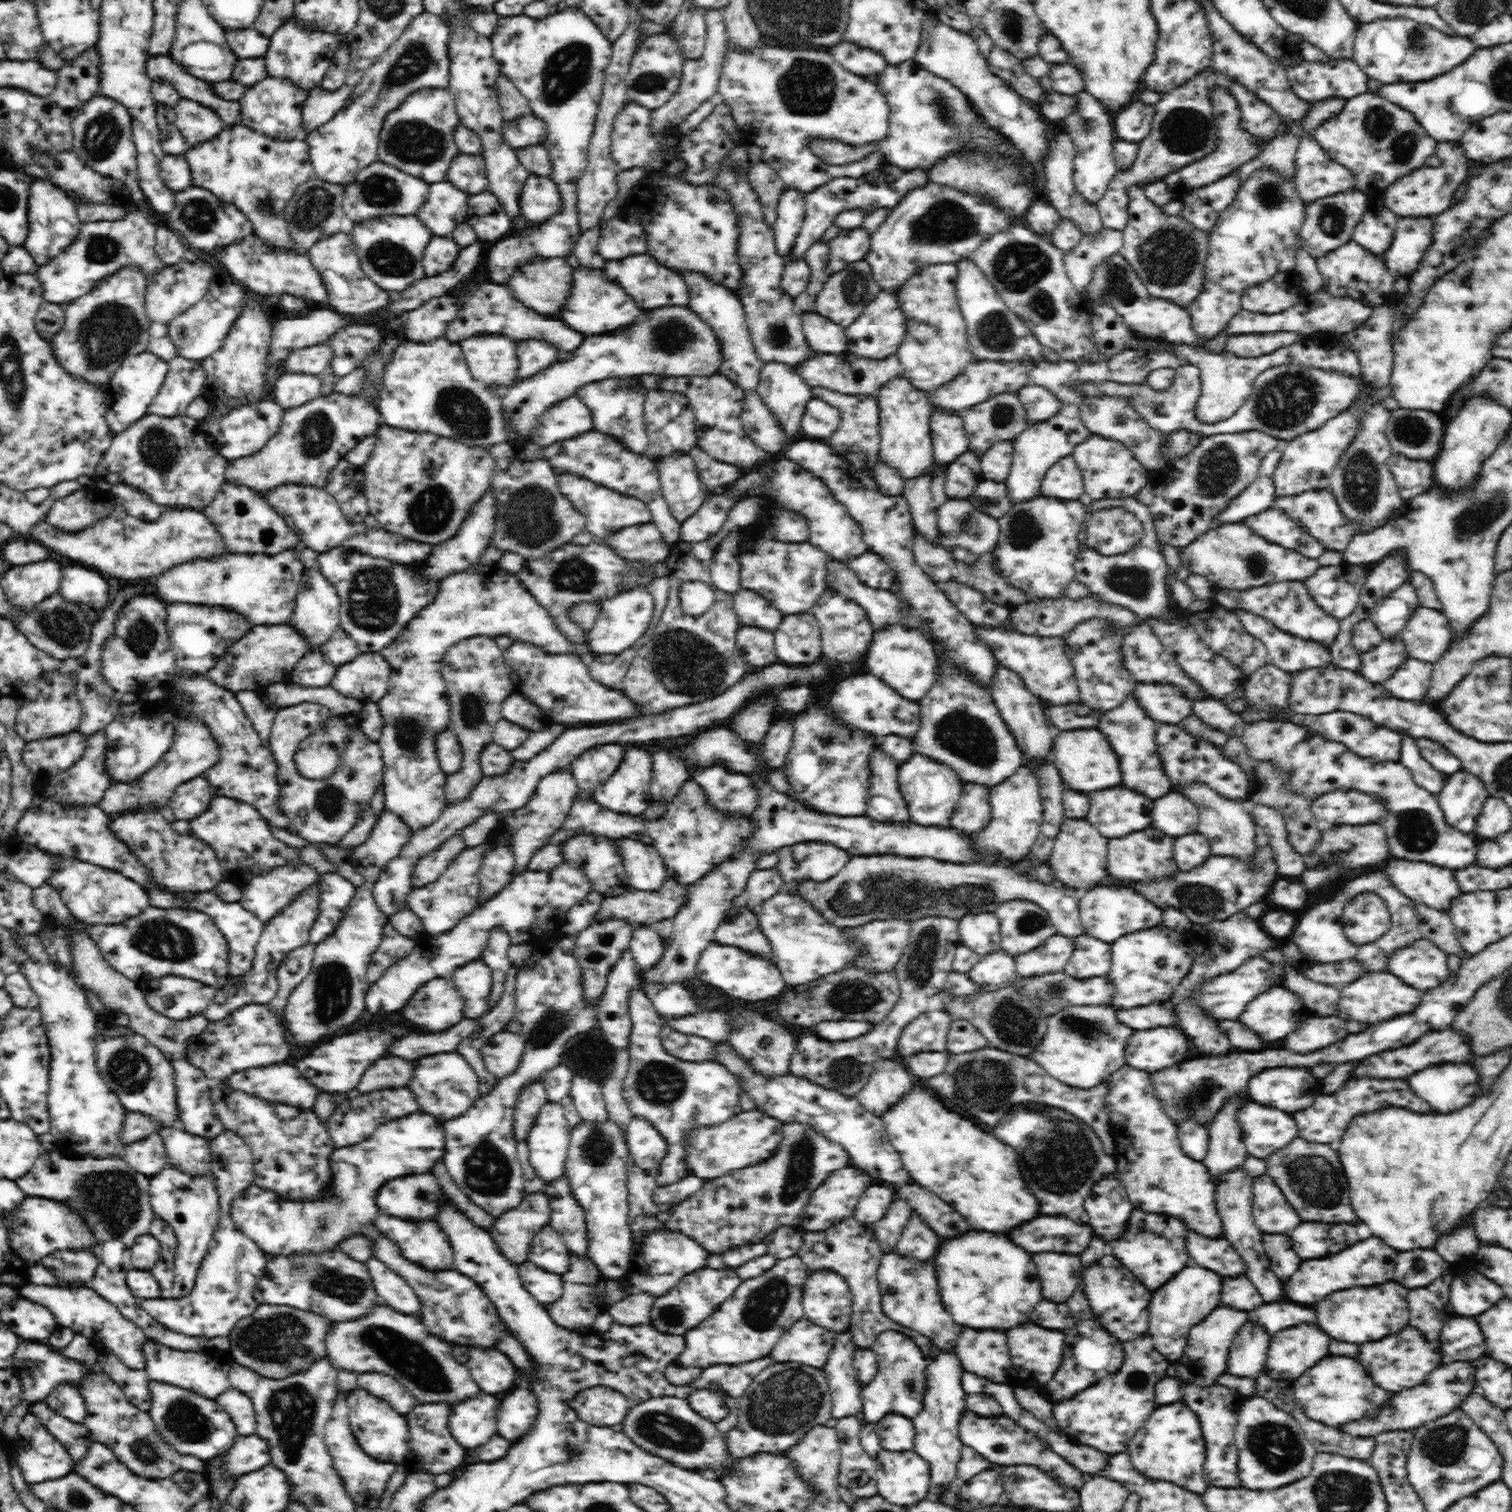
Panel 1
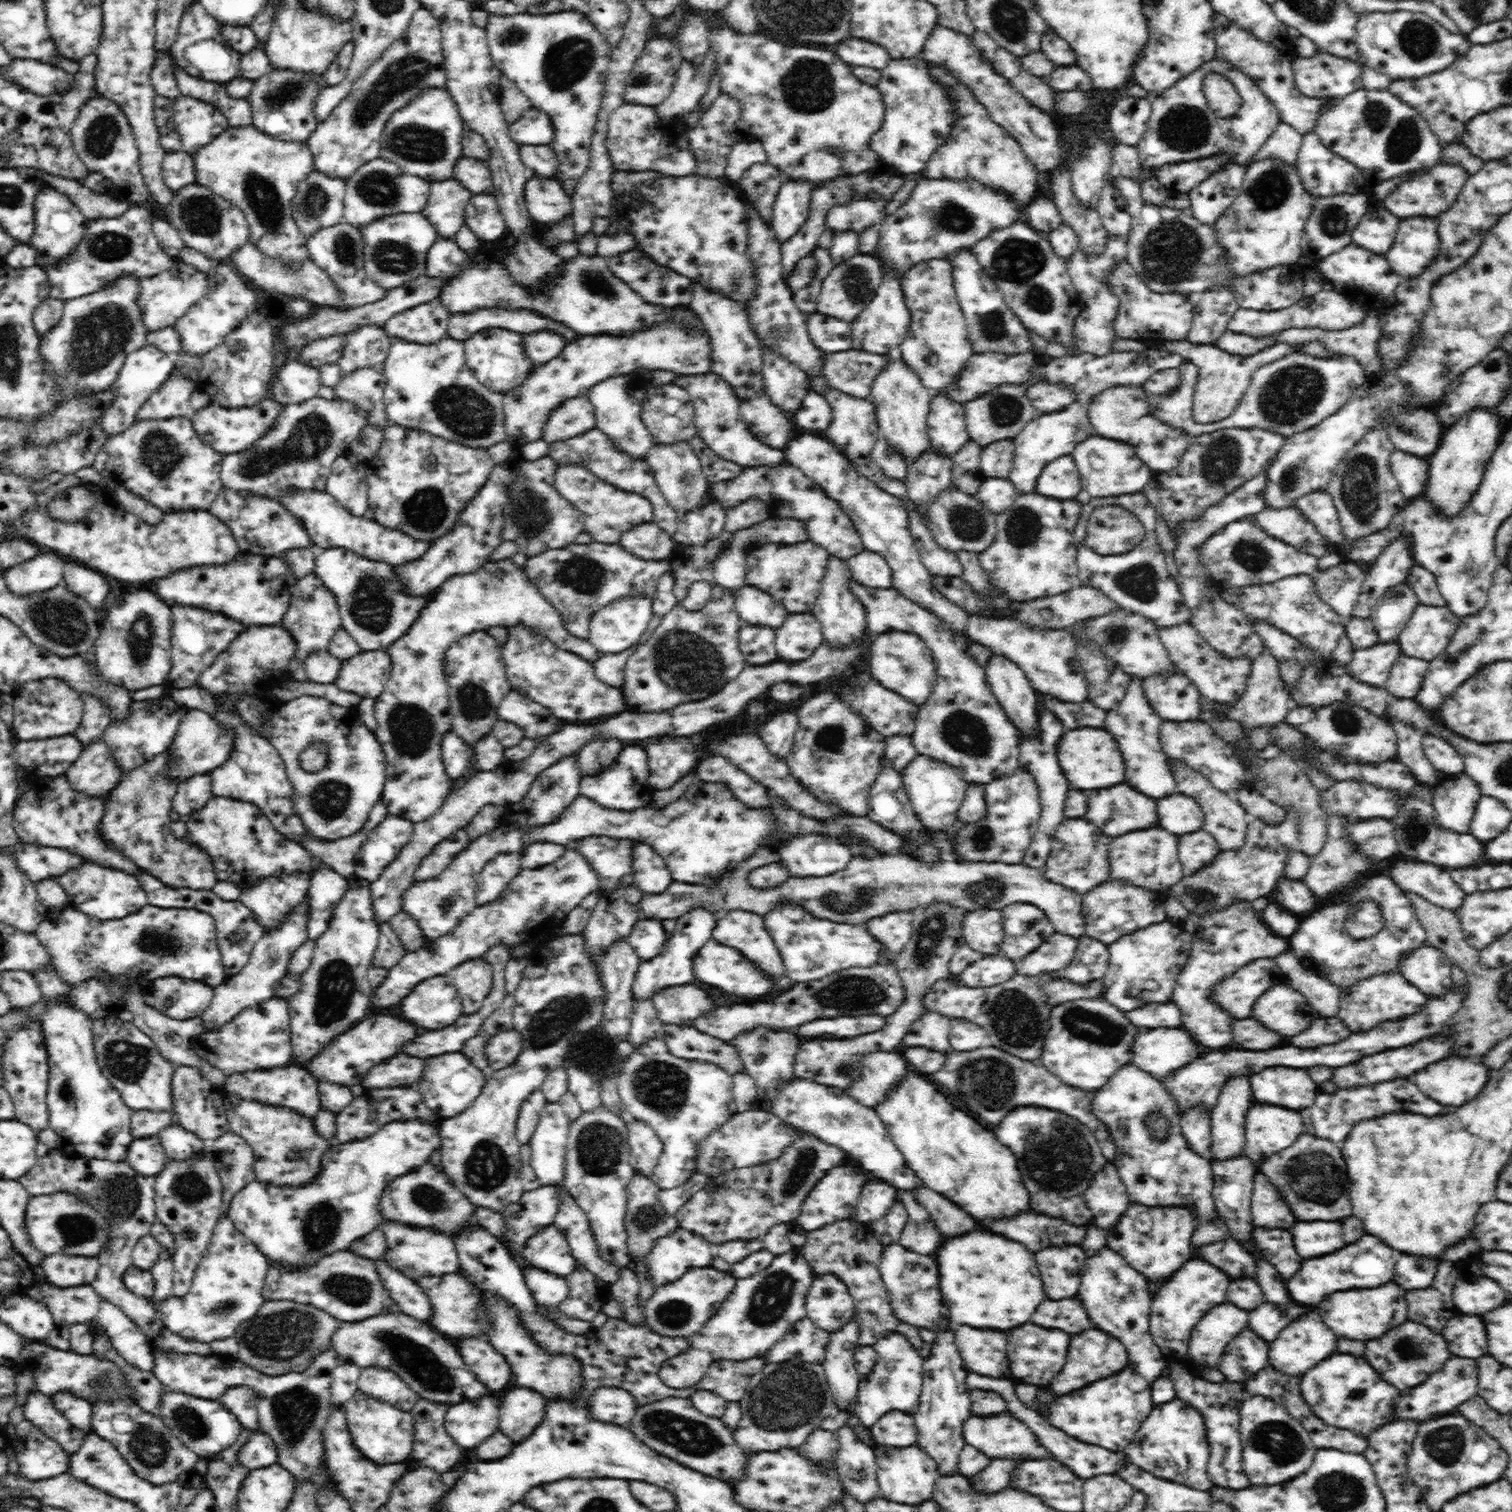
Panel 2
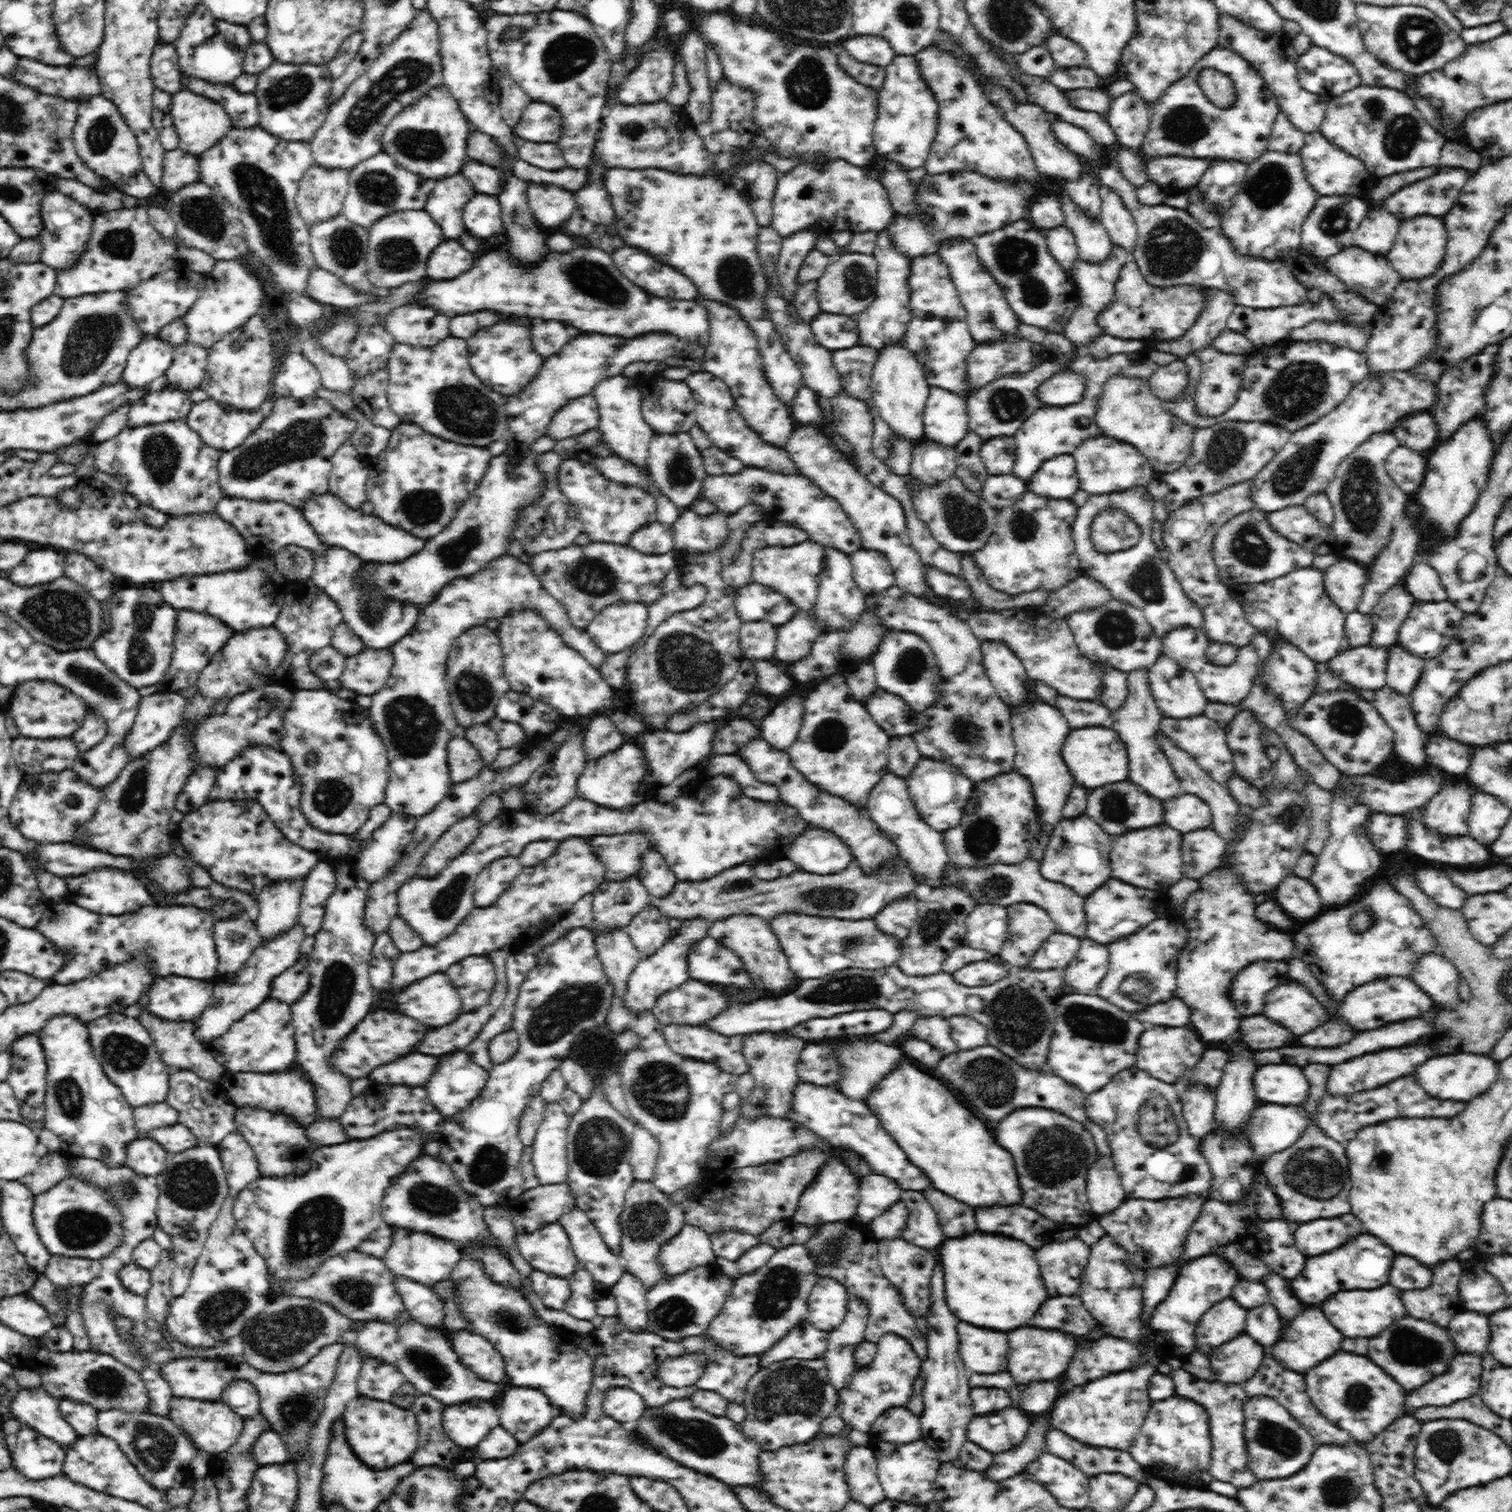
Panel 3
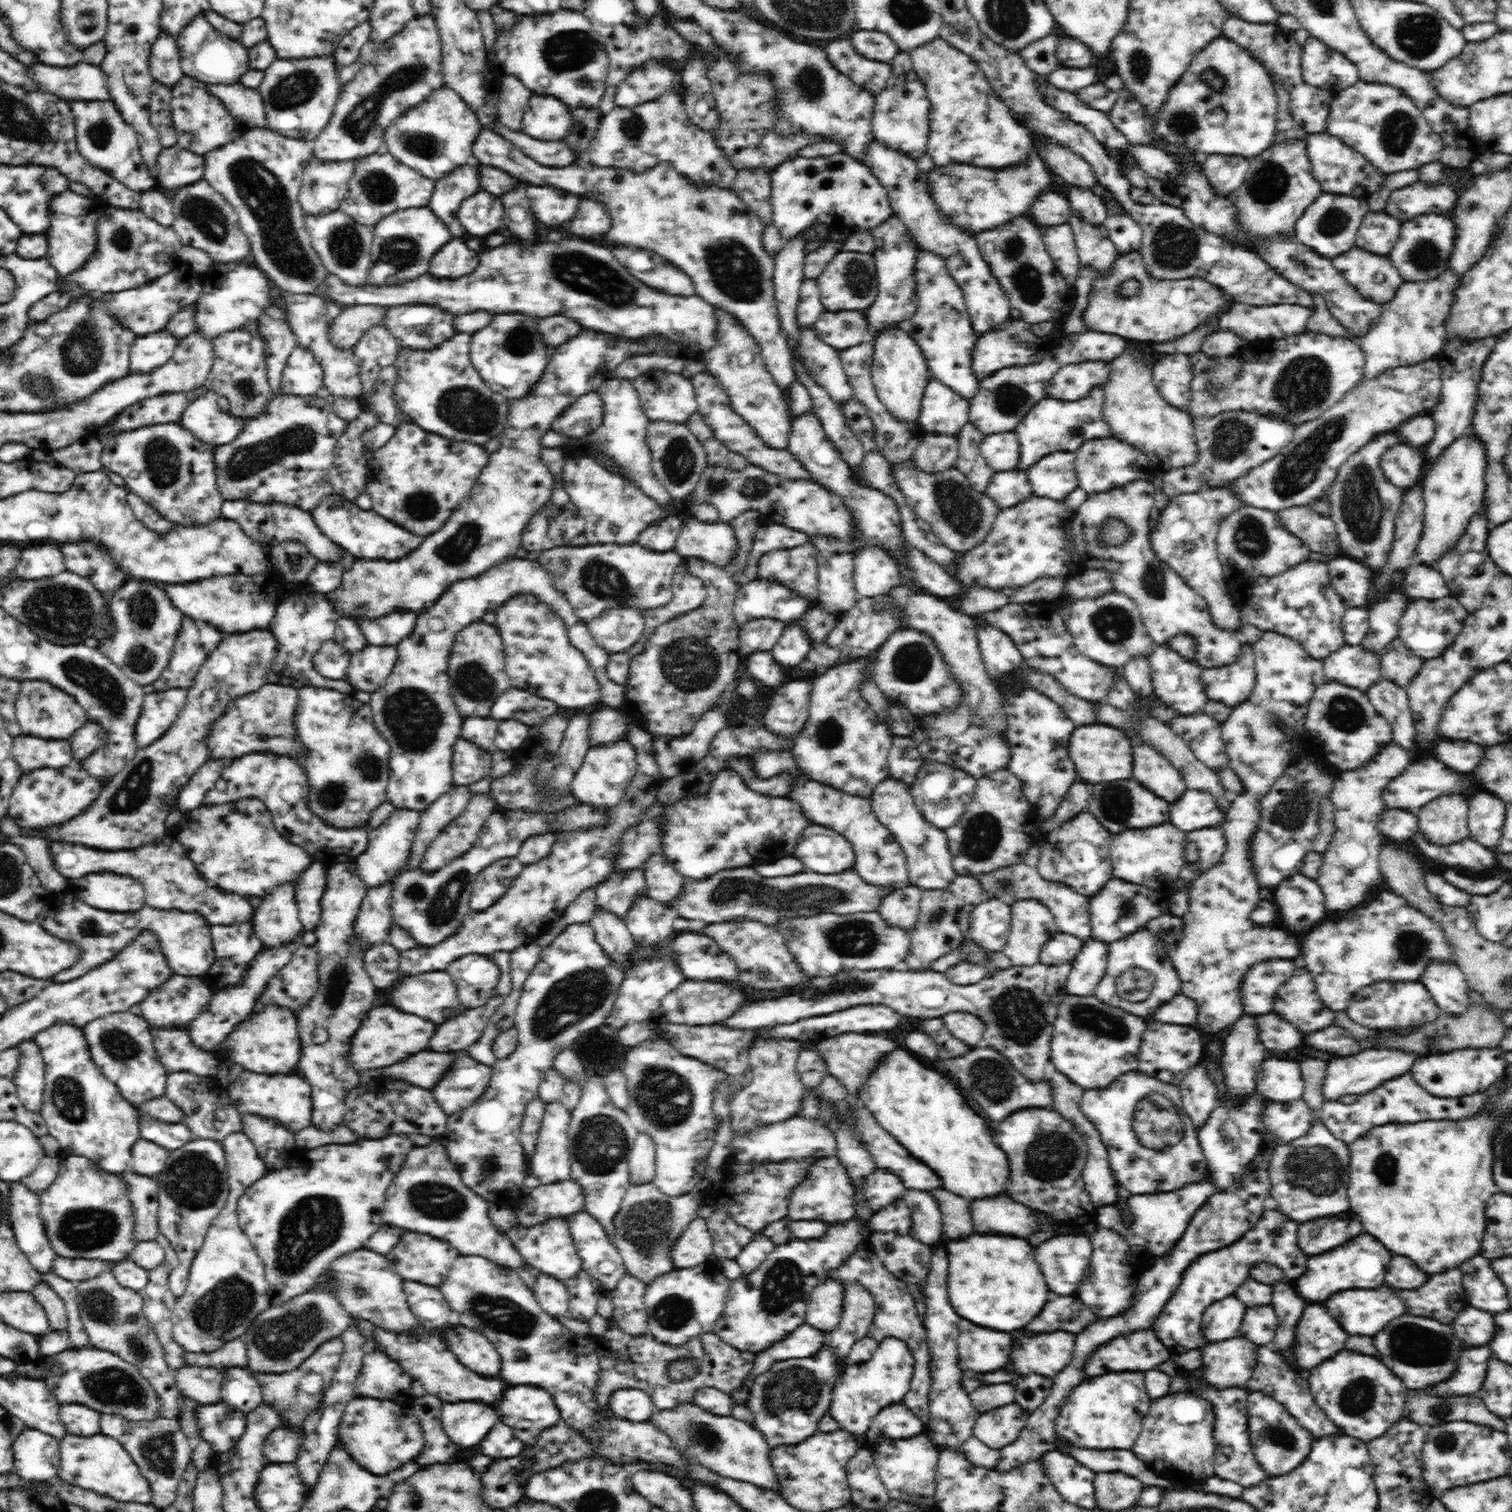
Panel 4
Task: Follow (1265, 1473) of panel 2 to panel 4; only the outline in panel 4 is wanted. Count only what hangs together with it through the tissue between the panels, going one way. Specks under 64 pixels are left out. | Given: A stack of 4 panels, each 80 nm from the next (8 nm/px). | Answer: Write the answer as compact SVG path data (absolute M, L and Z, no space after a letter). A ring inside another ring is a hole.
M1262 1392L1249 1394L1246 1406L1248 1413L1248 1438L1252 1443L1256 1463L1269 1475L1285 1475L1305 1462L1310 1454L1313 1436L1288 1412L1288 1409Z

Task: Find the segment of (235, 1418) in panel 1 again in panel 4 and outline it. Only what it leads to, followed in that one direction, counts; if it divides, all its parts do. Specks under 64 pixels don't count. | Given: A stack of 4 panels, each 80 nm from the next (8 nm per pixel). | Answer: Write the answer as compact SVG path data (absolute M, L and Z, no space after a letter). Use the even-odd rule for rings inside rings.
M231 1367L223 1376L221 1401L234 1411L252 1412L263 1405L261 1384L247 1367Z

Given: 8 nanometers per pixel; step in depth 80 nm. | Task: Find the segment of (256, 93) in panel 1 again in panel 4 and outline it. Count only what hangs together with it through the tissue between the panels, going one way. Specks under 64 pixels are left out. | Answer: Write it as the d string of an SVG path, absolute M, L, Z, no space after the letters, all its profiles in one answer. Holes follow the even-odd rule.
M334 55L305 59L276 59L264 71L264 78L256 90L262 97L266 129L288 138L313 142L320 130L327 126L343 90Z

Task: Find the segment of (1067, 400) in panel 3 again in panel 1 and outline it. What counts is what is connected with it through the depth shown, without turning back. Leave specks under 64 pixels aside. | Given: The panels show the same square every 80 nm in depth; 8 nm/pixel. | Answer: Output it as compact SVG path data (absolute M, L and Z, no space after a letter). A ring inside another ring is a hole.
M1027 385L1018 391L1020 403L1027 411L1027 423L1044 422L1060 409L1060 402L1042 386Z

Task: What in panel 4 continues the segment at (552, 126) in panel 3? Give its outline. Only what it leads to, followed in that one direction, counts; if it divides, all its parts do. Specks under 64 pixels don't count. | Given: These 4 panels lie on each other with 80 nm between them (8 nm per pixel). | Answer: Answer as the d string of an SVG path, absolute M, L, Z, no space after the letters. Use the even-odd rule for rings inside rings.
M533 94L525 106L520 131L534 139L560 141L572 125L571 110L560 98L552 94Z

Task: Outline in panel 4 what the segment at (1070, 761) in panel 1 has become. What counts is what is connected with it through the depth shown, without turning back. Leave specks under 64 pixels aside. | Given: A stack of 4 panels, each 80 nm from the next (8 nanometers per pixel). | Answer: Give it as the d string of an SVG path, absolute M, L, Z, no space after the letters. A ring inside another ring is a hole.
M1103 723L1092 726L1080 726L1075 728L1076 734L1072 734L1072 742L1068 742L1068 757L1076 766L1077 778L1088 784L1096 782L1114 782L1114 780L1128 780L1132 778L1132 748L1130 740L1122 730L1116 730L1112 725Z

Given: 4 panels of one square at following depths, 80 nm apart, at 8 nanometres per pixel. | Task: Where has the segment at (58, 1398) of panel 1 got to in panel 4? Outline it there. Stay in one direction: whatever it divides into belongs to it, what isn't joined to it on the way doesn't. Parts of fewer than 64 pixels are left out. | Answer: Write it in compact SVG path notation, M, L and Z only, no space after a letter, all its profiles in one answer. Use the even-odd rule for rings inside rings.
M60 1403L59 1417L70 1435L88 1437L101 1432L101 1412L79 1403Z

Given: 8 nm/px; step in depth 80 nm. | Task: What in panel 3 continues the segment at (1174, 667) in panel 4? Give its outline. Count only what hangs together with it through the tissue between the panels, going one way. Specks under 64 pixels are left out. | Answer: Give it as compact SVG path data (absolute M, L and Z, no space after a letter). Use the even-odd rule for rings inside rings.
M1162 655L1147 671L1147 675L1152 697L1155 698L1156 706L1164 717L1180 720L1203 714L1208 700L1202 693L1196 677L1192 672L1182 669L1172 657Z

